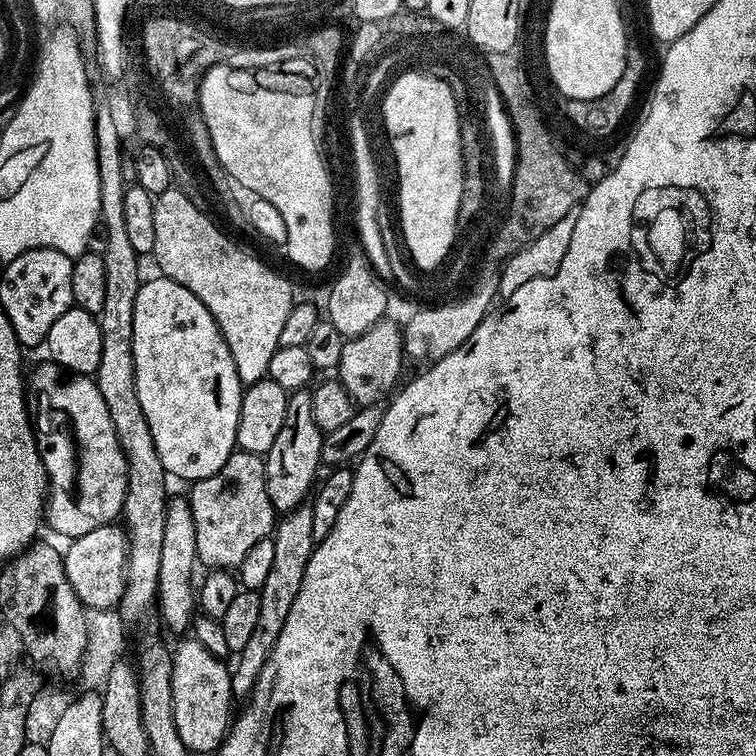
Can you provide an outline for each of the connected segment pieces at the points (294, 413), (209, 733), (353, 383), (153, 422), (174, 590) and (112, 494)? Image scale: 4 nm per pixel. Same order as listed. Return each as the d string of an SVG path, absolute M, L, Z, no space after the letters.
M311 391L291 393L286 406L286 418L282 421L282 430L278 430L278 438L274 438L274 446L270 446L264 461L266 490L277 513L293 512L309 499L317 483L316 471L322 468L320 451L323 441L324 436L314 422Z
M188 638L181 642L172 652L172 697L174 698L174 726L178 726L178 734L186 745L189 753L212 752L215 753L223 744L228 734L230 720L228 711L234 705L232 695L232 673L229 665L224 665L221 657L210 654L206 646L202 646L195 638Z
M385 318L367 328L360 336L345 339L338 378L346 386L353 404L380 404L383 396L387 397L397 387L396 379L400 376L400 367L404 360L406 361L406 353L401 325L395 324L391 318Z
M163 274L157 277L157 280L145 279L141 283L134 302L134 370L138 402L142 402L142 414L146 414L146 422L150 422L150 434L154 434L154 446L158 446L158 458L162 458L165 473L187 482L205 480L218 474L237 451L242 385L238 370L234 370L234 358L208 307L190 294L186 286Z
M171 497L166 512L166 525L162 536L161 561L159 563L158 608L164 611L164 620L180 632L191 625L194 620L194 609L198 600L194 595L194 580L192 574L197 567L197 530L194 528L194 518L191 501L187 497Z
M45 362L33 370L26 380L26 403L34 421L36 444L48 476L46 497L46 524L60 536L75 538L98 530L98 526L111 524L123 513L128 486L126 454L114 434L114 422L110 422L110 410L102 402L95 379L79 374L69 374L58 364Z

